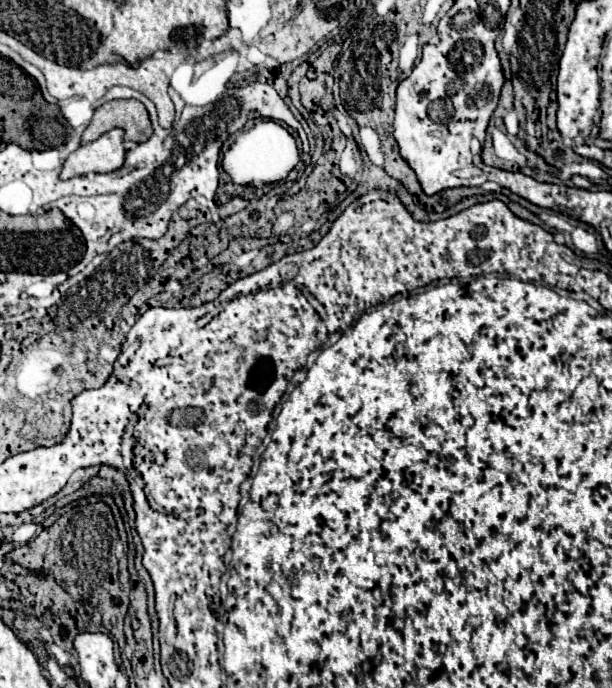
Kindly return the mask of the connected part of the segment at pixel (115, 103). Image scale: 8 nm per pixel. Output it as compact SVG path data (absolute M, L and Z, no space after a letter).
M112 100L96 108L90 126L86 128L82 142L94 142L104 132L112 128L124 128L124 140L132 142L146 142L152 136L152 124L148 118L148 110L138 100Z

